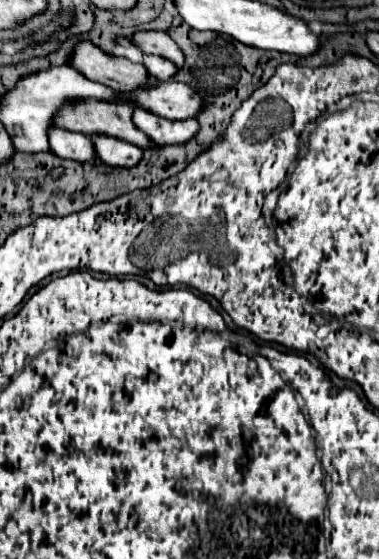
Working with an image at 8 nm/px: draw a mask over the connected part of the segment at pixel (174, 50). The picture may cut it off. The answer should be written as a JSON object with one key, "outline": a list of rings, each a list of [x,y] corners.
{"outline":[[[136,32],[134,44],[144,54],[156,54],[162,58],[172,60],[178,68],[184,68],[184,54],[178,44],[166,32]]]}

